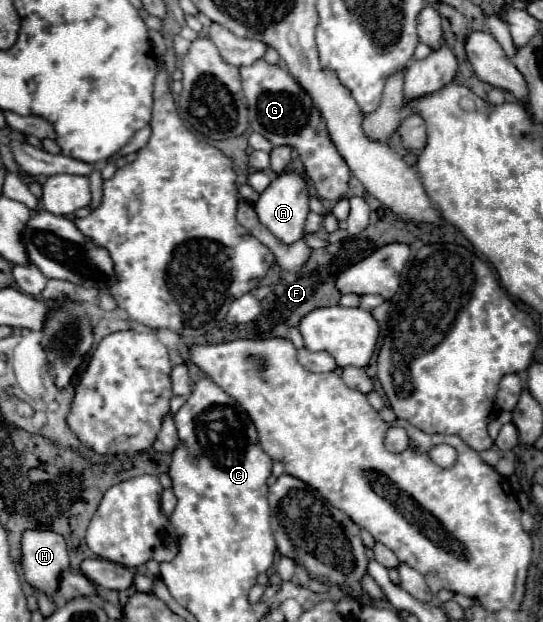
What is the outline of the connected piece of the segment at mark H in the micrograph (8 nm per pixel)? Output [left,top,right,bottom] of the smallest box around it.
[21,531,69,595]

